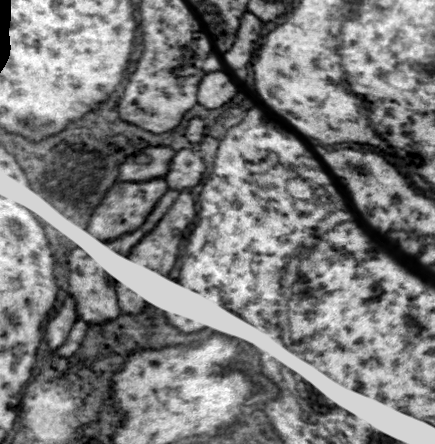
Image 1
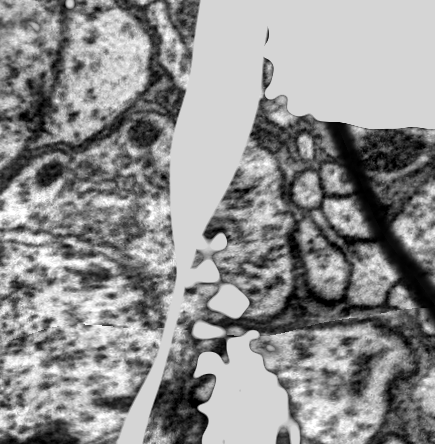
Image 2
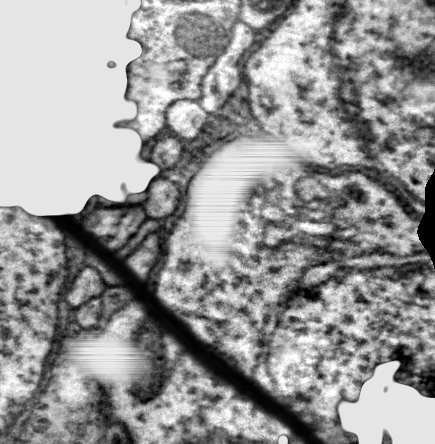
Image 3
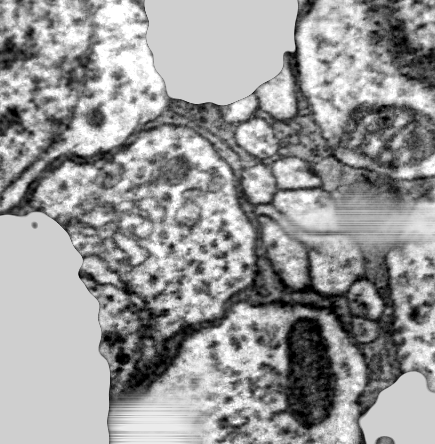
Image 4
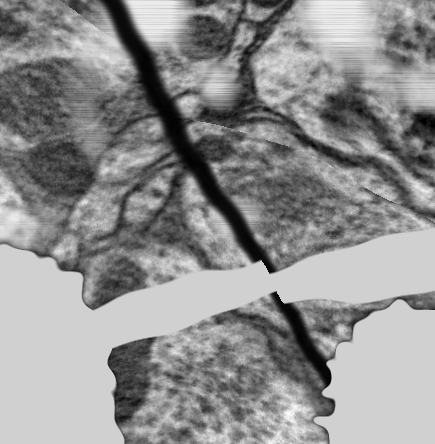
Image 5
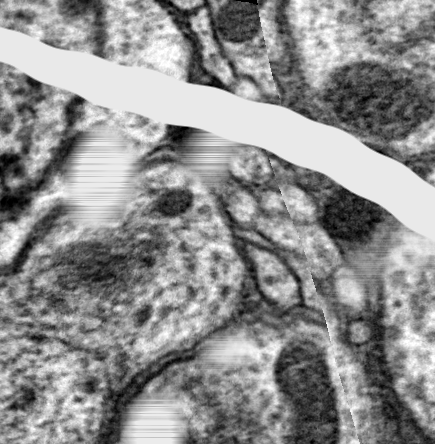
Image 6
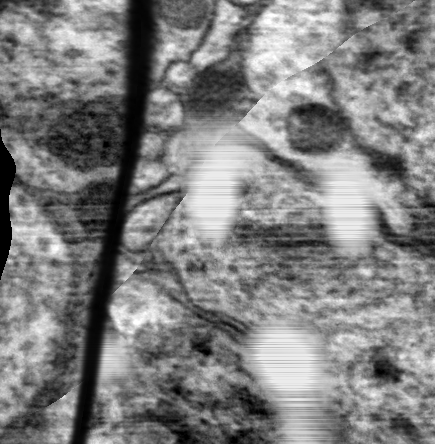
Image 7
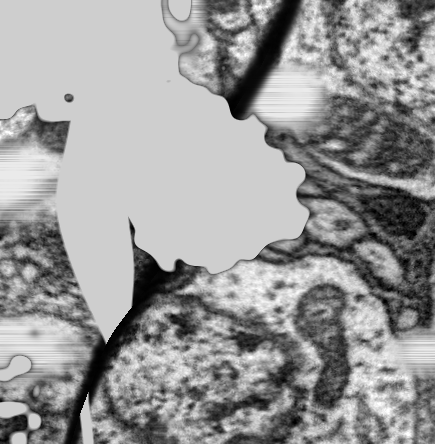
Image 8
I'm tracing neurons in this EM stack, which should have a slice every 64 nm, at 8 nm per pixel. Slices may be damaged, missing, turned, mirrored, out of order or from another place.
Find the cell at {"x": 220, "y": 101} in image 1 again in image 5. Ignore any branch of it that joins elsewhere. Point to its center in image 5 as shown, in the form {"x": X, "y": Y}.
{"x": 187, "y": 105}

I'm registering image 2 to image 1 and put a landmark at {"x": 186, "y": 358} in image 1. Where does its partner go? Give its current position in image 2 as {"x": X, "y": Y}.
{"x": 299, "y": 350}

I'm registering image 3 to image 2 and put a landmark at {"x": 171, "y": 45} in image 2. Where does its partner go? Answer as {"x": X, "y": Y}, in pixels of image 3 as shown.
{"x": 227, "y": 69}

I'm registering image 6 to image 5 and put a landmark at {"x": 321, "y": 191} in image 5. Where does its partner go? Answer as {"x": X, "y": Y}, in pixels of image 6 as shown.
{"x": 71, "y": 257}

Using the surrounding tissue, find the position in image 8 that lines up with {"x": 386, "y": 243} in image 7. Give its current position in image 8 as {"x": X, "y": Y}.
{"x": 2, "y": 240}

